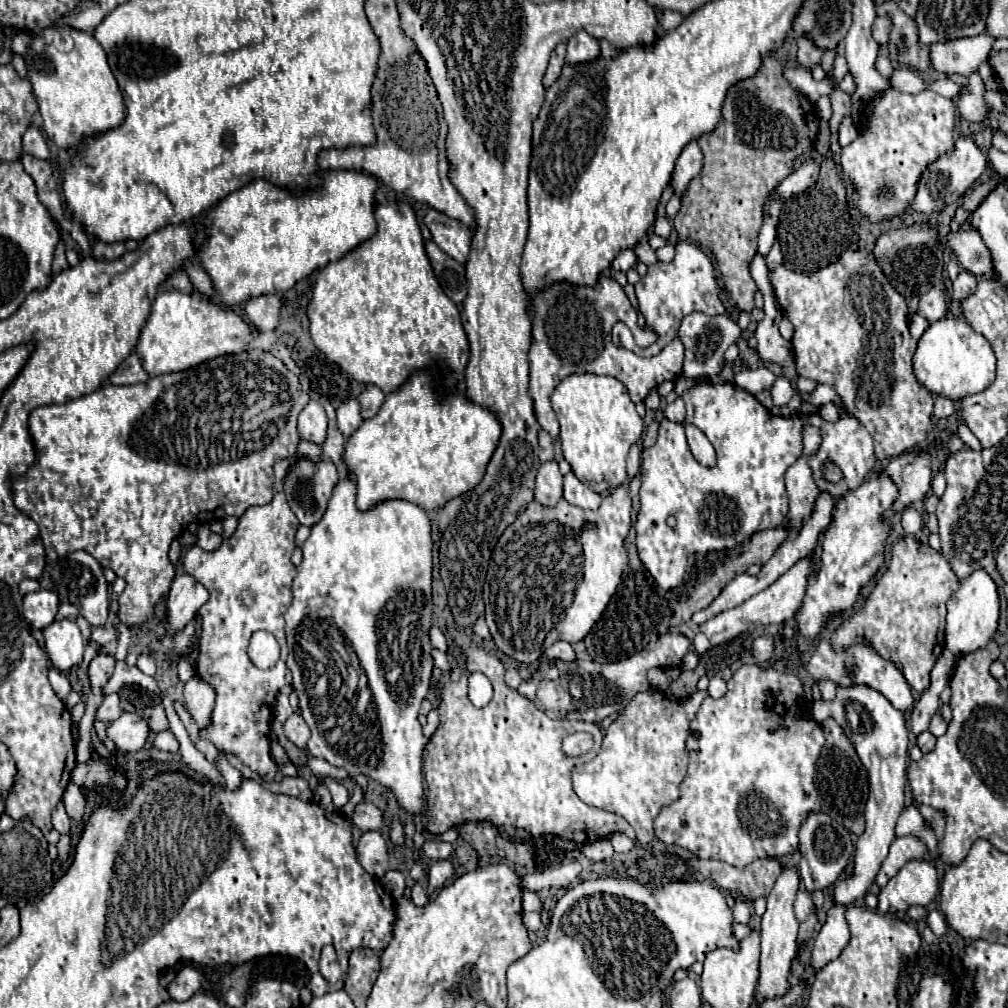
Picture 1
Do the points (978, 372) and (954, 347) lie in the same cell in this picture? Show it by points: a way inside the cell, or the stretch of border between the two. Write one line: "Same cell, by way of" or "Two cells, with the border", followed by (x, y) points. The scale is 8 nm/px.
Same cell, by way of (965, 361)

